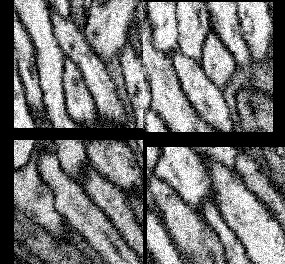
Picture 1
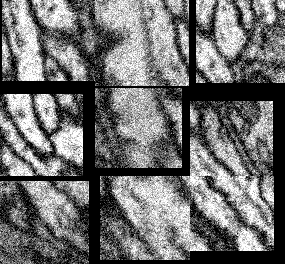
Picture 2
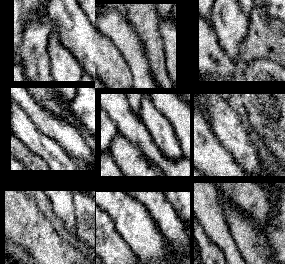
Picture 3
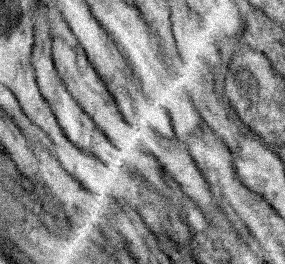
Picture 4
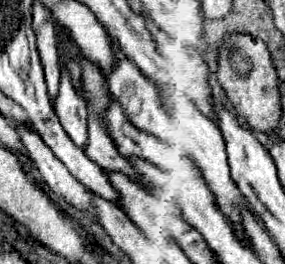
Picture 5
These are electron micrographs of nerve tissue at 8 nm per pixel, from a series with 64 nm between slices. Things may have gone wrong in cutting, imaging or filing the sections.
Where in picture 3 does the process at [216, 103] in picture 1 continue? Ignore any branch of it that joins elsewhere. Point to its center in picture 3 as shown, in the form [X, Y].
[206, 54]

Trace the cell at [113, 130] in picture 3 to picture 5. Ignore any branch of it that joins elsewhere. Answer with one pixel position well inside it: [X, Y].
[71, 108]

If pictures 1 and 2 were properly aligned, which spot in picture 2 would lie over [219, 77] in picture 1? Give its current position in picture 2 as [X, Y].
[235, 61]

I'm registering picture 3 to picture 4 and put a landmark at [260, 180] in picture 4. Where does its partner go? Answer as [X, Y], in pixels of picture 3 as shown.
[255, 198]

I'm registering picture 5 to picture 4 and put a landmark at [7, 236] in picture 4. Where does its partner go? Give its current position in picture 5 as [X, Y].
[18, 238]

